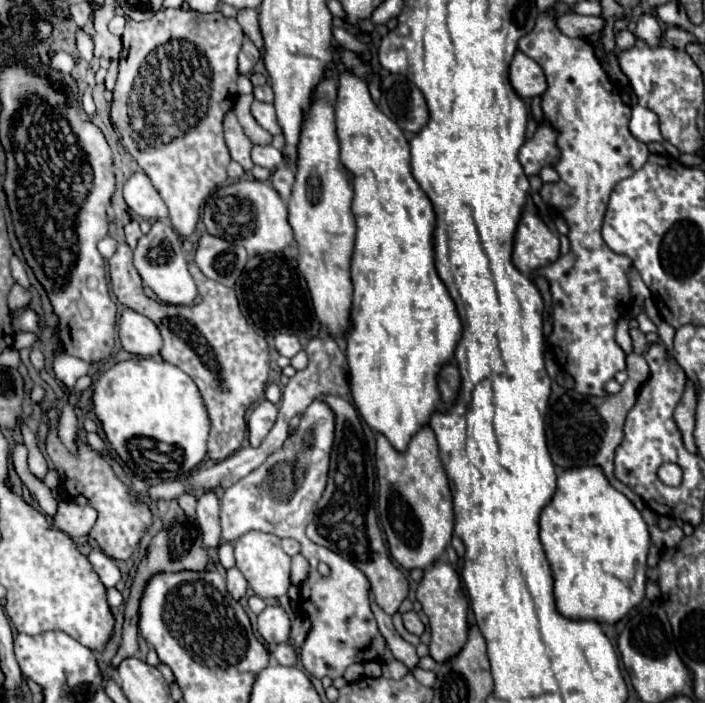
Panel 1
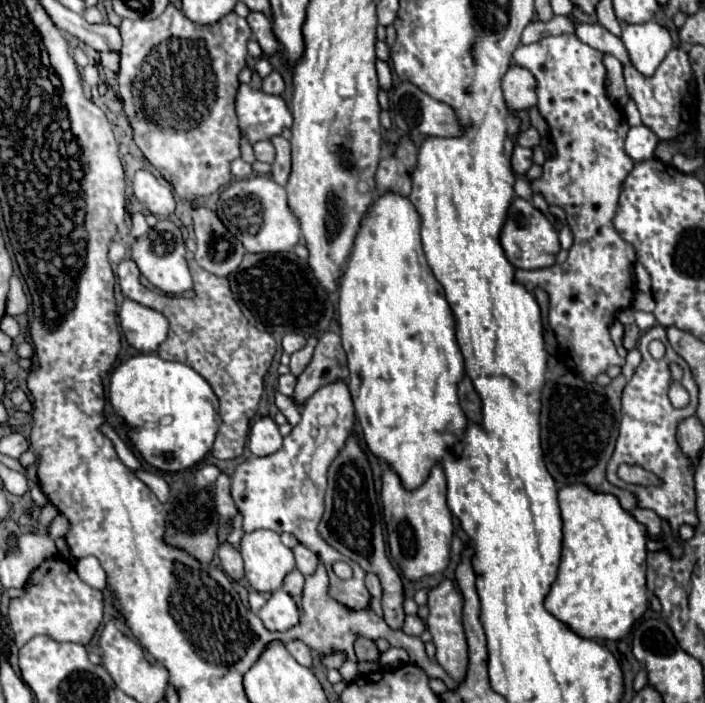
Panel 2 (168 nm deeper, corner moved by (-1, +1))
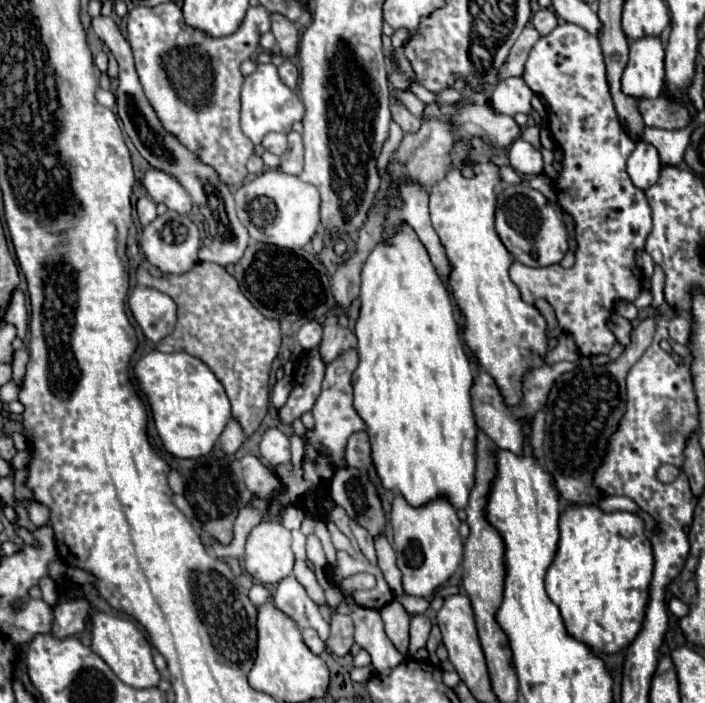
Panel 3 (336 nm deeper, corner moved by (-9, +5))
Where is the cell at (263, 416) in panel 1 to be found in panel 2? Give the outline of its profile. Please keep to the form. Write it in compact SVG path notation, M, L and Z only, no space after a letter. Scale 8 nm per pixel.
M258 417L250 425L250 435L248 435L248 447L252 455L264 457L280 449L282 435L278 431L278 425L274 423L272 417Z

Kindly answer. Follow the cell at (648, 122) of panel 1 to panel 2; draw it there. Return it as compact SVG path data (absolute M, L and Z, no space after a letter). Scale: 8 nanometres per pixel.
M638 125L638 127L630 127L628 137L626 137L626 153L636 161L644 161L644 159L652 159L654 157L654 149L656 149L658 137L656 133L646 127L646 125Z

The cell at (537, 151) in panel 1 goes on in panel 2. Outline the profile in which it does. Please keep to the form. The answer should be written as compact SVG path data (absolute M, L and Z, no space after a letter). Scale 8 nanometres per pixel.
M516 145L512 153L512 167L518 175L524 175L532 167L532 149Z

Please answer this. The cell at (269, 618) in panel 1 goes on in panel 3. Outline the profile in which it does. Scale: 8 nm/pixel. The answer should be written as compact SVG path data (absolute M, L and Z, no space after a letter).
M286 577L278 583L278 591L274 595L276 607L280 607L290 619L296 621L300 629L314 627L320 633L322 641L328 641L330 637L330 625L322 619L318 613L318 605L308 597L302 583L296 581L296 577Z

